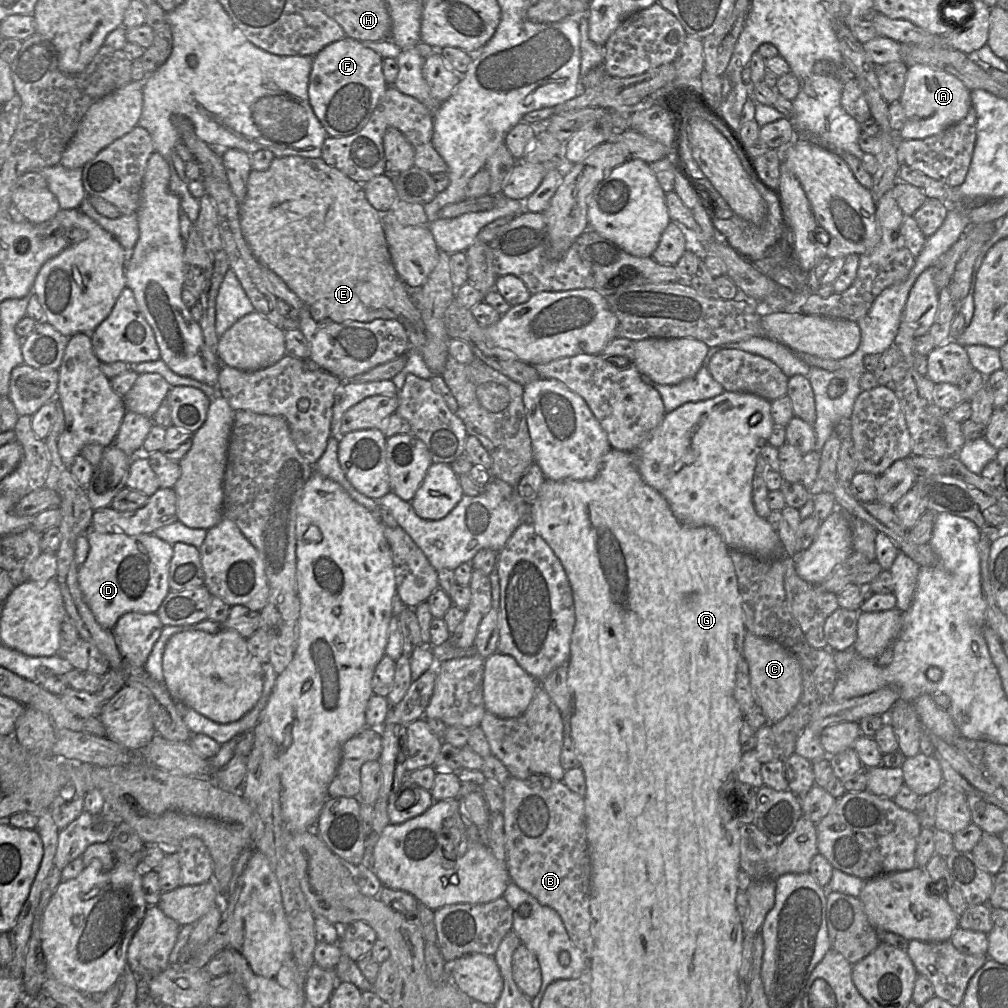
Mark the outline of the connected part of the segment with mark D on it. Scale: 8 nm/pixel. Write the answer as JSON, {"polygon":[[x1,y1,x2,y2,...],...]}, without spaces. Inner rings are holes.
{"polygon":[[92,527,84,536,89,543,89,552,85,562,78,567,78,583,97,622,112,631,117,620,127,612,156,613,170,591,168,573,173,546,153,534,103,533]]}

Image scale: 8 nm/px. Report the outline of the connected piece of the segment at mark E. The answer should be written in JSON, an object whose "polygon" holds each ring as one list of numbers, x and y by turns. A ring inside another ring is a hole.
{"polygon":[[275,157,268,169,264,171,252,170,247,181,246,196,239,205,239,220,245,241,257,261,278,275,310,307,312,314,318,314,337,323,347,321,371,322,376,319,398,320,401,323,422,323,422,316,412,300,411,290,399,277,391,260,384,231,384,216,382,217,382,214,369,203,360,183,350,179,338,169,329,166,321,157]]}

